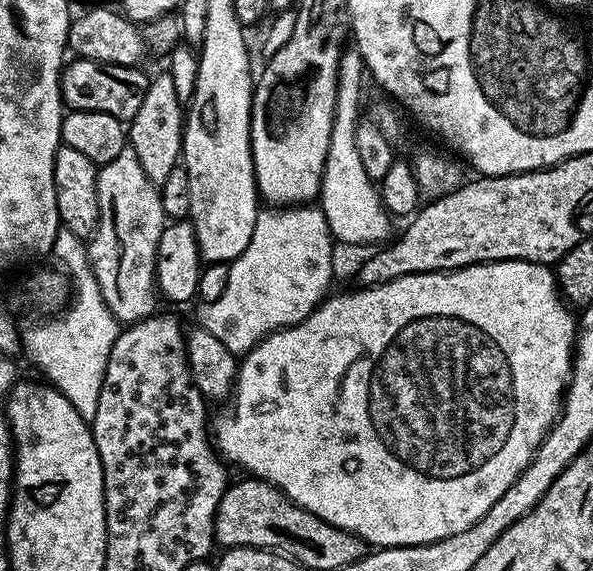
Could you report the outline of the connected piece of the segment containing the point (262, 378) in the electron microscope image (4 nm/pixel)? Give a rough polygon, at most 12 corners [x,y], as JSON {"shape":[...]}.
{"shape":[[538,261],[328,296],[213,444],[368,546],[482,519],[559,416]]}

